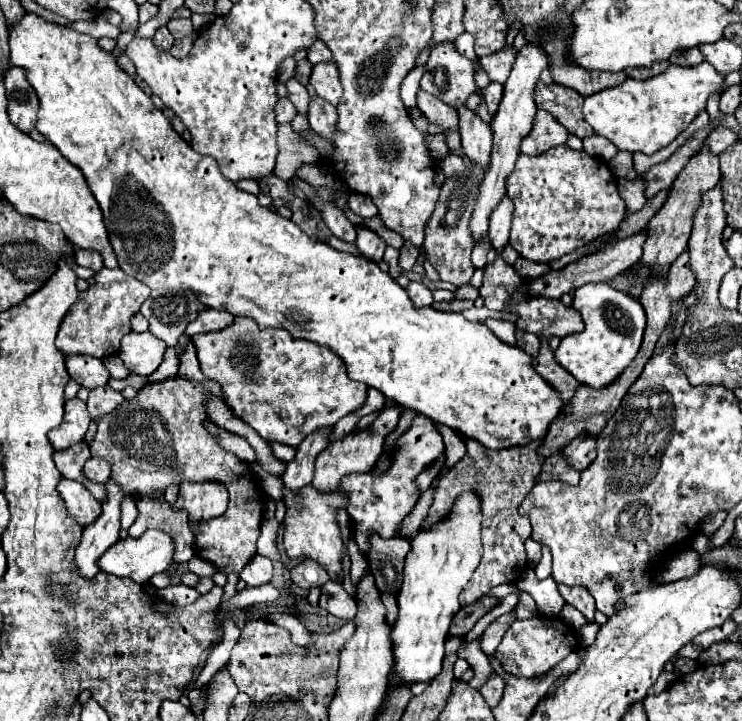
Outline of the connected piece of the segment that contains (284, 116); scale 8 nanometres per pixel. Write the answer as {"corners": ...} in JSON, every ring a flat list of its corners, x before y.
{"corners":[[279,98,279,102,277,102,277,122,279,122,279,124,287,124,287,122,291,122,295,116,297,116,297,110,295,110,295,106,291,104,291,100,289,100,289,98]]}

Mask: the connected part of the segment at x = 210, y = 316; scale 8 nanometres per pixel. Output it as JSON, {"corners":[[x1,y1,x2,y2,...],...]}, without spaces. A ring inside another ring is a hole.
{"corners":[[205,308,201,310,201,314,197,316,197,320,193,320,193,324,187,326,185,334,193,336,193,334,201,334,201,332,213,332,213,330,223,330,227,326,233,324,233,316,225,310,213,310,213,308]]}

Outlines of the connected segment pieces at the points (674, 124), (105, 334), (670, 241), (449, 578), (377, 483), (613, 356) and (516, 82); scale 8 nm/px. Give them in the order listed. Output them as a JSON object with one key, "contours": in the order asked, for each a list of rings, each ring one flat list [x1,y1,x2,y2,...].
{"contours":[[[701,62,697,66,671,64,663,74,653,76,649,80,639,82,635,78,627,78,621,86,613,86,613,88,607,88,607,90,587,96,585,104,583,104,583,116,599,136,609,138,619,150,655,154,657,150,671,144,693,122,693,118,705,110,711,94,723,92,723,82,725,82,725,74,713,70,713,66,709,66,707,62]],[[101,268,95,274,95,284,81,292,77,302,65,314,55,342,57,348,63,354,89,354,95,358,117,354,121,338,131,332,129,320,139,312,141,304,149,298,149,292,149,286,133,276,127,276,121,268]],[[701,150,697,156,693,156,687,166,681,170,681,174,677,176,677,180,671,186,671,192,663,204,663,208,651,218,651,222,647,224,647,230,653,230,653,234,649,236,649,240,645,242,645,252,643,252,643,262,649,262,653,266,653,270,657,270,657,266,665,266,665,262,673,262,673,258,677,258,677,254,681,254,681,250,687,248,687,240,691,234,691,224,693,224,693,216,697,206,701,204,701,194,709,188,713,188,719,182,721,174,719,174,719,158,715,154,711,154,709,150]],[[465,492,457,498,453,512,441,520,435,528,419,530,417,536,411,538,411,550,405,558,405,578,401,590,397,594,397,620,391,624,391,646,393,646,393,668,391,680,393,684,387,686,387,698,399,690,413,686,417,682,431,682,441,672,443,662,443,646,449,636,451,618,457,614,459,594,471,580,471,574,481,562,481,512,479,512,479,498,473,492]],[[419,414,413,420,409,432,405,432,397,440,391,470,387,470,381,476,377,476,377,474,351,474,349,478,345,478,345,482,341,482,339,490,349,494,347,512,349,512,351,522,353,522,355,540,357,540,363,554,369,552,369,540,367,538,369,538,371,532,377,532,383,538,391,538,391,536,397,534,401,520,413,510,413,506,419,498,417,488,415,488,415,476,425,466,429,466,433,460,437,460,443,454,443,448,445,448,443,438,437,432,437,428,433,426,433,420]],[[585,284,573,294,573,308,581,314,585,330,579,334,569,334,561,340,555,350,555,360,571,372,581,384,593,386,597,390,613,384,621,372,633,362,637,350,643,342,645,332,645,310,639,300,629,294,617,292,609,284]],[[523,46,521,52,517,54,515,66,505,82,505,92,503,92,503,100,499,104,499,110,491,122,493,126,493,152,491,152,491,166,489,172,485,174,479,198,477,198,477,206,471,218,471,232,473,232,473,240,479,240,487,234,487,224,489,224,489,214,493,210,493,206,497,206,497,202,505,196,505,178,509,176,509,172,515,166,517,154,519,154,519,144,521,138,531,130,531,122,533,116,537,112,533,94,535,94,535,84,539,80,539,74,549,66,547,56,541,48,537,46]]]}

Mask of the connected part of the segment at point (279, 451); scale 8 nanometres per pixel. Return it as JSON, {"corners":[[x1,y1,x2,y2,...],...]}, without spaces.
{"corners":[[271,442,269,446,271,446,273,454,283,462,289,462,289,458,293,458,293,454,295,454,293,446,285,446,285,444,279,444,279,442]]}

